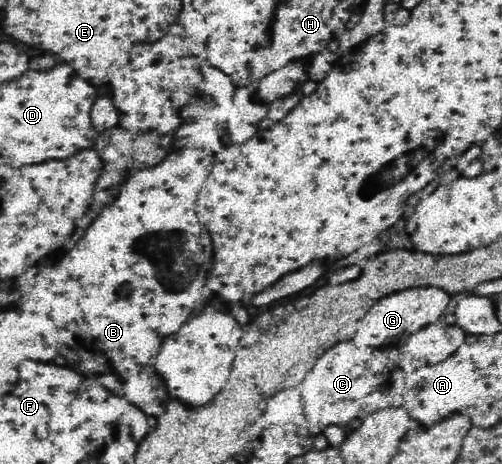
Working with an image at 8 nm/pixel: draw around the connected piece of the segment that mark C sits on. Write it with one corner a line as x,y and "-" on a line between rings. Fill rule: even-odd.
341,341
327,349
311,373
299,385
301,397
305,401
307,411
331,411
331,425
345,425
353,419
363,419
377,409
385,409
397,405
393,399
393,373
395,361
387,357
387,353
375,353
371,349
359,349
353,341

